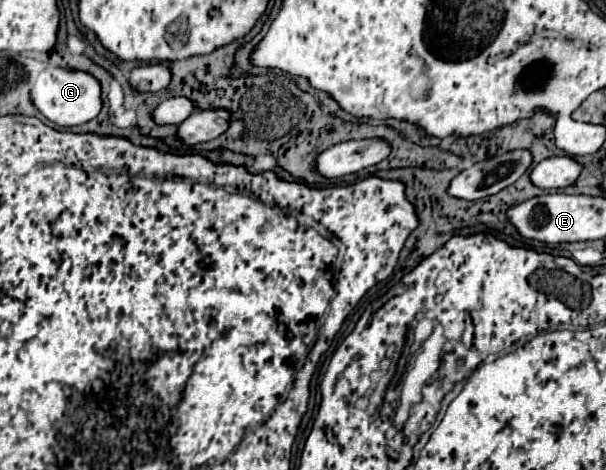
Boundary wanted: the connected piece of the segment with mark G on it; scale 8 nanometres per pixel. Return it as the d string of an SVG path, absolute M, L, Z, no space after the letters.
M48 66L36 80L32 92L30 92L34 106L52 122L58 126L78 126L92 118L96 118L102 110L102 88L100 82L84 72L84 70L72 70L72 68L60 68L60 66Z

